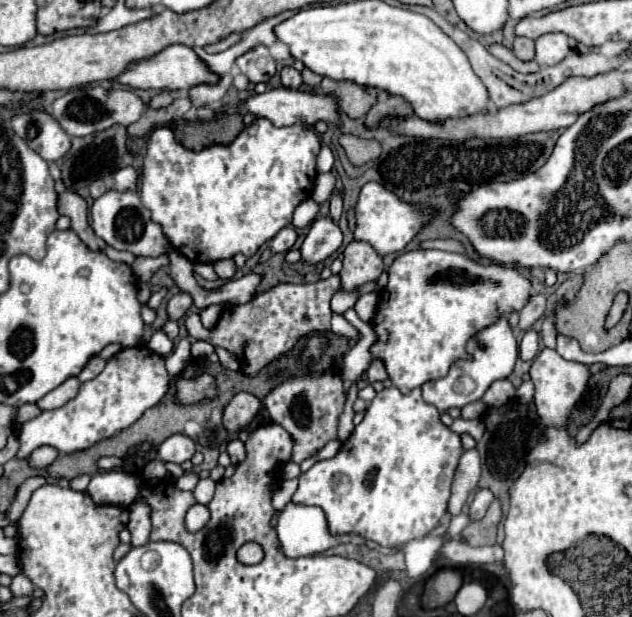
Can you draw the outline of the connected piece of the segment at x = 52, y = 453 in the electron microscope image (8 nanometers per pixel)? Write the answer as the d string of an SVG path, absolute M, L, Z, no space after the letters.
M41 446L41 448L37 448L29 456L29 462L33 466L37 466L37 468L47 468L47 466L51 466L55 462L57 456L59 456L59 450L57 448L53 448L53 446Z

